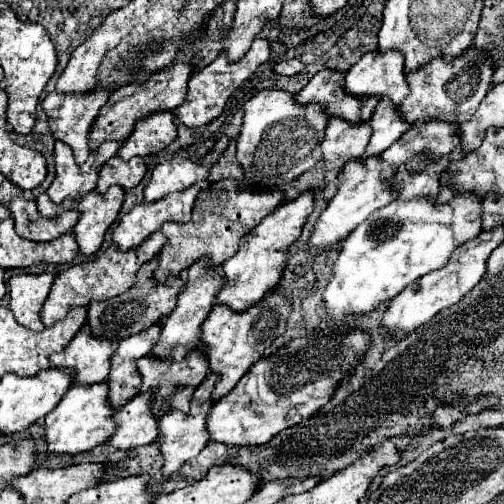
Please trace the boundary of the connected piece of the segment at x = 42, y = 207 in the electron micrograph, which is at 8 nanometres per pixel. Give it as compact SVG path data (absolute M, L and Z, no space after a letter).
M42 192L38 198L36 198L36 204L38 204L38 212L42 216L58 216L62 214L64 210L72 210L72 200L64 200L62 204L54 204L46 192Z

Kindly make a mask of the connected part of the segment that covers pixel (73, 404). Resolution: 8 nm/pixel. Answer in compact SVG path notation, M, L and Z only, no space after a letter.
M92 384L92 386L70 386L60 404L44 416L44 438L48 442L48 454L80 454L88 452L94 446L102 444L114 432L112 408L108 406L108 384Z

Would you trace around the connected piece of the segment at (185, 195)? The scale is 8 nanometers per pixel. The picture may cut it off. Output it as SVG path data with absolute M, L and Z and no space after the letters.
M196 184L186 190L168 194L162 200L142 202L138 206L134 206L128 214L124 214L124 218L116 226L116 230L112 234L114 244L120 246L120 250L130 250L130 248L142 244L152 232L160 230L162 224L168 220L188 222L194 200L200 190L202 188Z

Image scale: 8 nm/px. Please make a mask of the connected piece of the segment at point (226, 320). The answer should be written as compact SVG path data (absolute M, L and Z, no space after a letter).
M266 294L258 304L248 308L248 312L236 314L230 308L224 308L224 304L216 304L208 318L202 324L202 336L198 350L204 352L204 356L210 362L210 372L220 376L220 384L212 392L212 402L218 402L224 398L238 380L262 358L264 350L272 346L286 328L286 318L290 314L290 302L282 294Z

